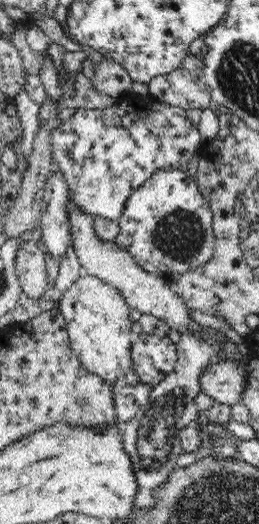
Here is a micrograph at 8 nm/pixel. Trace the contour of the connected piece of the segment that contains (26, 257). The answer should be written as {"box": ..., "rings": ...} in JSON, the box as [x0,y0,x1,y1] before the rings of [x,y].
{"box":[16,240,50,298],"rings":[[[33,240],[23,242],[16,258],[16,273],[25,298],[41,298],[50,288],[47,284],[45,253],[40,243]]]}

